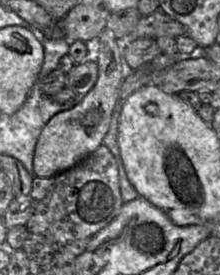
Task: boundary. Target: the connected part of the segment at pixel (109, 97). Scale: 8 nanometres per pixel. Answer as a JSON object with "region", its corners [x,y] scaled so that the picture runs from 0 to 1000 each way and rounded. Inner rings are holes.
{"region":[[[473,105],[445,142],[418,200],[391,215],[441,229],[441,298],[327,396],[241,422],[191,473],[155,553],[159,644],[232,647],[314,618],[468,524],[514,400],[541,375],[541,324],[564,276],[577,276],[577,236],[555,200],[559,153],[505,109]]]}

